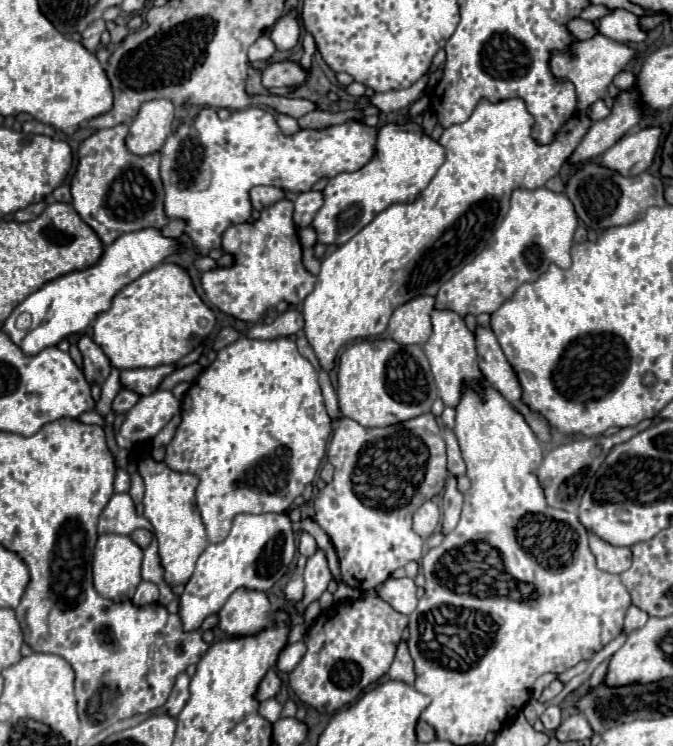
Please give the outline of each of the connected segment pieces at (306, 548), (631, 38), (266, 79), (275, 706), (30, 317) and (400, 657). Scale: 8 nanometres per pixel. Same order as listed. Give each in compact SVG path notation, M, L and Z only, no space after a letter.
M302 532L302 536L300 536L300 542L298 542L298 550L300 550L300 554L302 556L312 556L314 552L316 552L316 540L310 536L310 534L306 534L306 532Z
M620 8L600 18L598 30L618 42L644 42L648 38L648 32L638 24L638 17Z
M292 60L274 62L270 66L264 66L264 62L254 62L254 66L262 68L262 84L266 88L300 88L310 78L310 74Z
M270 698L270 700L264 700L260 704L260 710L258 710L268 722L276 722L282 714L282 704L276 700L276 698Z
M144 228L138 232L122 234L110 246L104 248L104 254L94 266L64 274L30 294L12 310L2 330L26 354L38 354L42 348L56 346L62 338L70 334L84 332L98 316L98 312L104 312L108 310L108 306L112 306L112 298L116 296L116 292L128 286L128 282L140 278L140 274L162 264L168 256L182 250L184 246L176 238L164 236L158 228Z
M402 640L398 644L398 650L396 650L396 658L390 666L390 672L388 672L390 678L400 678L402 682L408 682L412 684L414 682L414 662L412 662L412 656L408 652L408 644L406 640Z

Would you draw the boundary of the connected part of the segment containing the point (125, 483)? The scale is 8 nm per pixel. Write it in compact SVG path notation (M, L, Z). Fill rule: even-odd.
M118 468L118 472L116 472L114 490L116 492L128 492L130 490L130 474L126 470L122 470L122 468Z

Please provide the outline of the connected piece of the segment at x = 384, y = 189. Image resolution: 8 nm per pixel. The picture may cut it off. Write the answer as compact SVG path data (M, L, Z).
M416 122L384 124L376 134L374 156L356 172L342 172L328 180L324 188L324 206L318 210L312 226L318 232L318 242L344 244L352 234L358 234L376 214L396 202L412 202L444 164L444 148L432 140Z

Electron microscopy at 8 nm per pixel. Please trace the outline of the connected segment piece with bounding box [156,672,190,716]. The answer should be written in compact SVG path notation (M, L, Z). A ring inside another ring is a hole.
M182 672L176 678L174 690L172 690L168 702L160 710L156 710L156 712L164 712L164 714L170 714L170 716L176 716L184 708L184 704L188 700L188 684L190 684L190 676L186 672Z

